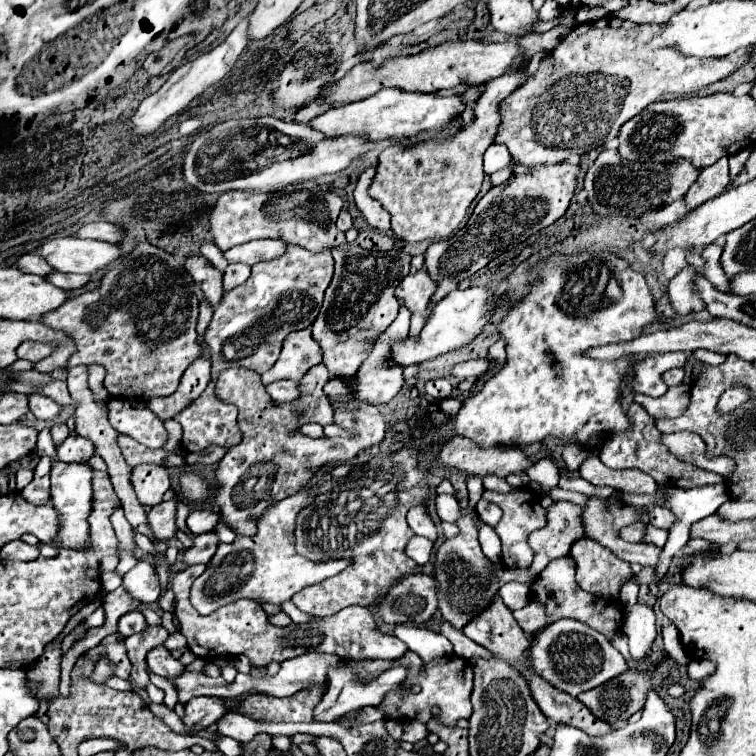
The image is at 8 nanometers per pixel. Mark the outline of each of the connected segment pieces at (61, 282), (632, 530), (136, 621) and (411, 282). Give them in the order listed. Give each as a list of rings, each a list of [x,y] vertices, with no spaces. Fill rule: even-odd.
[[[55,272],[51,276],[47,276],[47,280],[63,290],[77,290],[83,288],[85,284],[89,284],[91,276],[83,276],[83,274],[63,274],[63,272]]]
[[[635,522],[635,524],[631,524],[631,526],[625,526],[625,528],[619,530],[619,536],[621,536],[623,540],[627,540],[627,542],[641,542],[643,536],[645,536],[645,524]]]
[[[133,610],[129,614],[125,614],[121,620],[119,620],[119,632],[129,638],[133,634],[139,634],[147,628],[147,622],[145,622],[145,616],[139,612],[139,610]]]
[[[425,270],[409,274],[395,288],[395,296],[399,298],[399,302],[411,314],[415,314],[415,312],[423,314],[427,310],[427,306],[429,306],[429,300],[433,296],[433,292],[435,292],[435,282],[429,278],[429,274]]]

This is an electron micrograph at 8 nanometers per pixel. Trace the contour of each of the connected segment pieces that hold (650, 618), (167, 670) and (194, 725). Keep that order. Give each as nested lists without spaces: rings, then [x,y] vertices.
[[[645,604],[625,608],[623,634],[629,638],[629,652],[635,660],[649,660],[653,640],[657,638],[655,612]]]
[[[163,644],[149,650],[147,666],[151,672],[155,672],[157,676],[163,676],[163,678],[175,678],[175,674],[183,674],[183,666],[171,656],[169,650],[165,650]]]
[[[199,696],[193,698],[187,706],[185,706],[185,714],[181,718],[181,722],[195,730],[195,734],[207,726],[211,726],[215,720],[219,720],[225,712],[225,702],[219,698],[209,698],[209,696]]]

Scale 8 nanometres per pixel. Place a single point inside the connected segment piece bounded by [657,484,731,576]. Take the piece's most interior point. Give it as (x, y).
(688, 505)

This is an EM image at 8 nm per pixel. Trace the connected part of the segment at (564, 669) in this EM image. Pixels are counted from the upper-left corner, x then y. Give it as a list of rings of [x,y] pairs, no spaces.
[[[565,618],[545,628],[543,634],[539,634],[531,644],[529,662],[541,678],[567,692],[569,696],[577,696],[595,686],[601,686],[607,680],[629,670],[621,652],[613,648],[611,642],[603,638],[603,634],[575,618]]]

